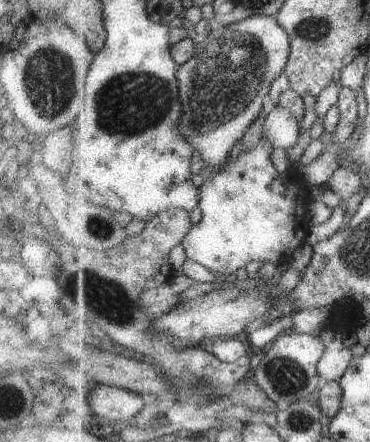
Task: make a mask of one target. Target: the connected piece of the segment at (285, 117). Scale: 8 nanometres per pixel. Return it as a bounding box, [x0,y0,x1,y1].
[262,105,301,149]

